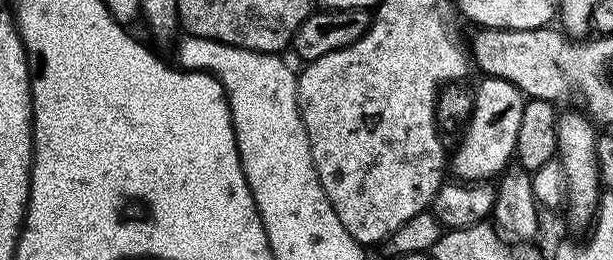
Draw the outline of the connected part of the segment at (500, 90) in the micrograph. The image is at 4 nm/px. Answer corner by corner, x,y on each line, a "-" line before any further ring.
489,77
477,84
474,93
474,112
470,124
457,140
458,148
452,151
452,171
462,181
490,181
501,176
514,159
516,132
520,130
520,117
524,113
526,99
522,90
507,79

